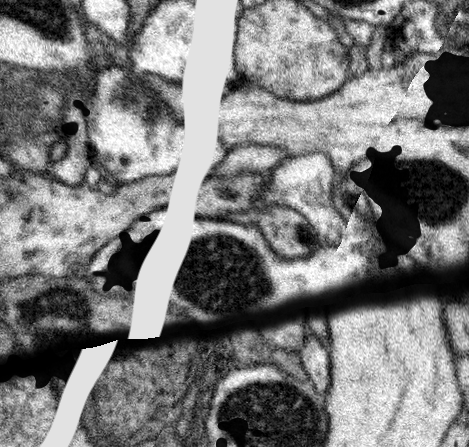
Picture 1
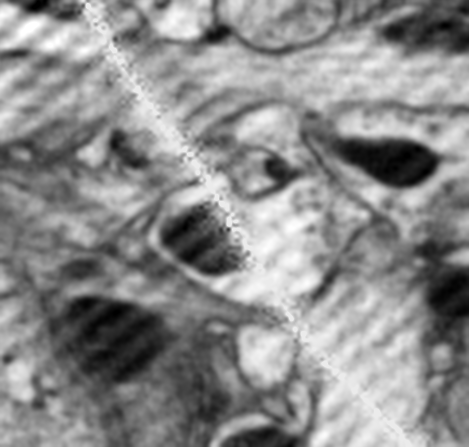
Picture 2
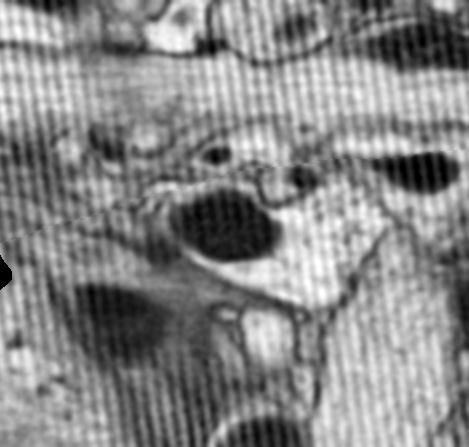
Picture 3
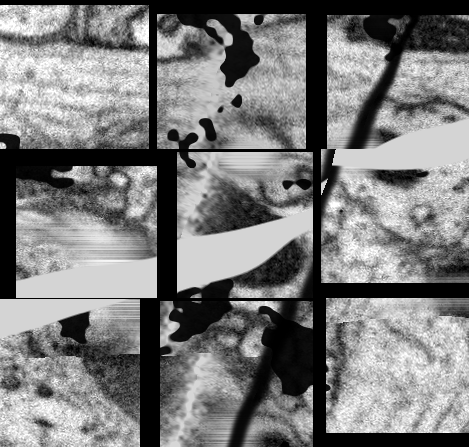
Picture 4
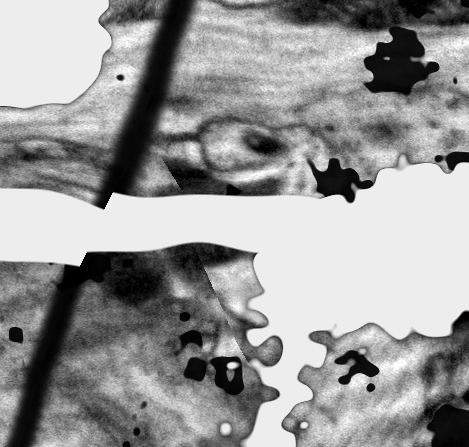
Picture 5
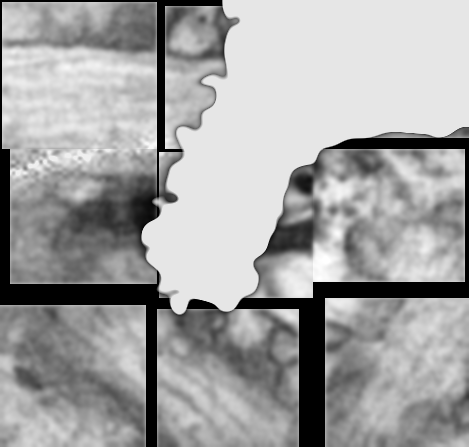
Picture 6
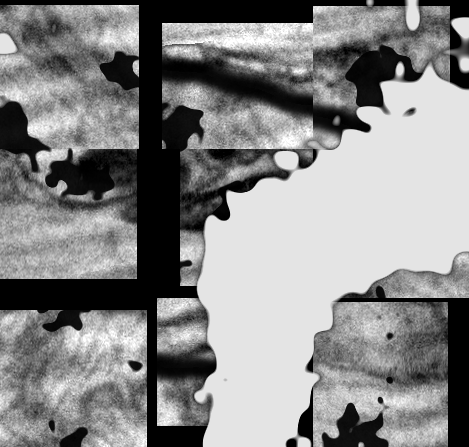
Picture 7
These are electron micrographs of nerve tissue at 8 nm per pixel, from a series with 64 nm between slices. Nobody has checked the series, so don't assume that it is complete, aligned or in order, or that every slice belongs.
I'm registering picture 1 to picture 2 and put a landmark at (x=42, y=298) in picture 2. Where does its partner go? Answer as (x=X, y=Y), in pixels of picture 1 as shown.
(x=18, y=330)

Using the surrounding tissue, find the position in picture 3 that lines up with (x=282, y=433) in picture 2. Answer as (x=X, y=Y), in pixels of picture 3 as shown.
(x=288, y=419)

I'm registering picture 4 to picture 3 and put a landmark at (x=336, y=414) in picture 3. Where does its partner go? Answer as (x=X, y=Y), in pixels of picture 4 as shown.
(x=359, y=415)

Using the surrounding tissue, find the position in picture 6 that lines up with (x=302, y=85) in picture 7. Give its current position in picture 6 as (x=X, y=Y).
(x=145, y=160)

